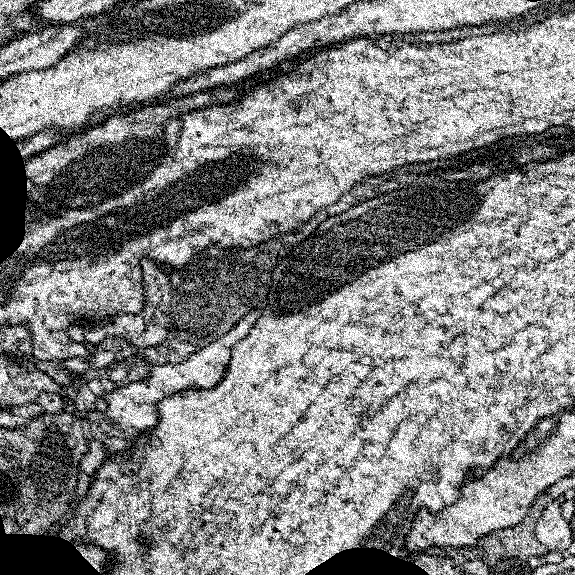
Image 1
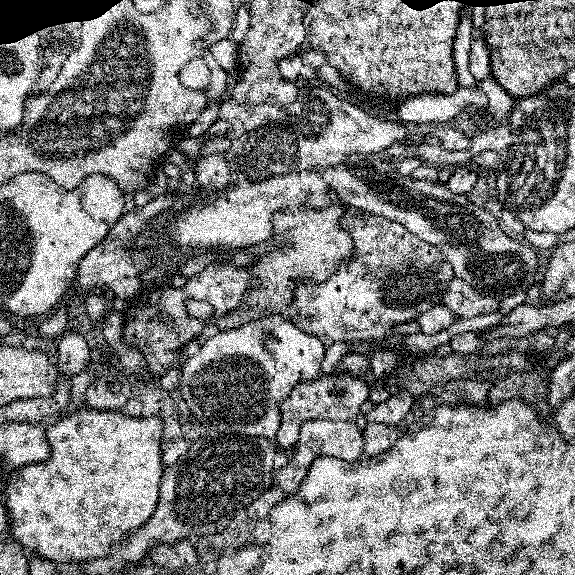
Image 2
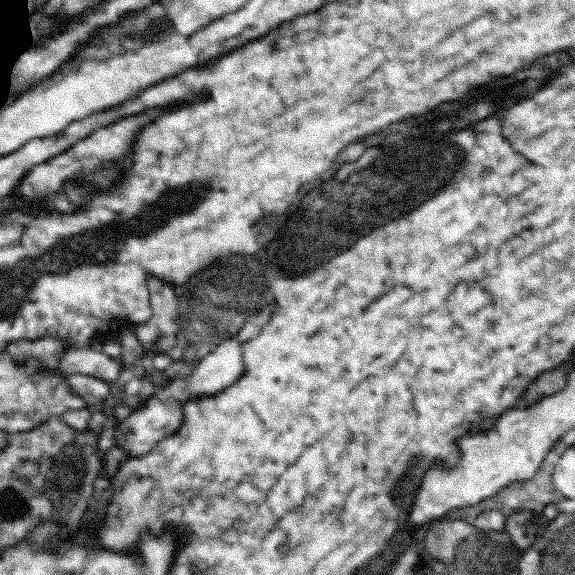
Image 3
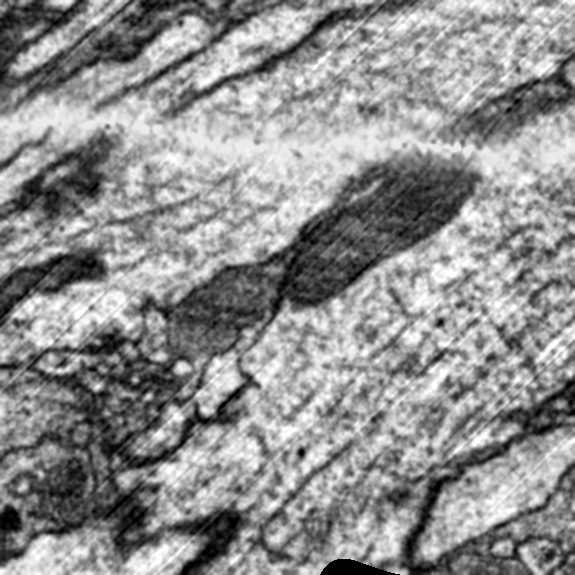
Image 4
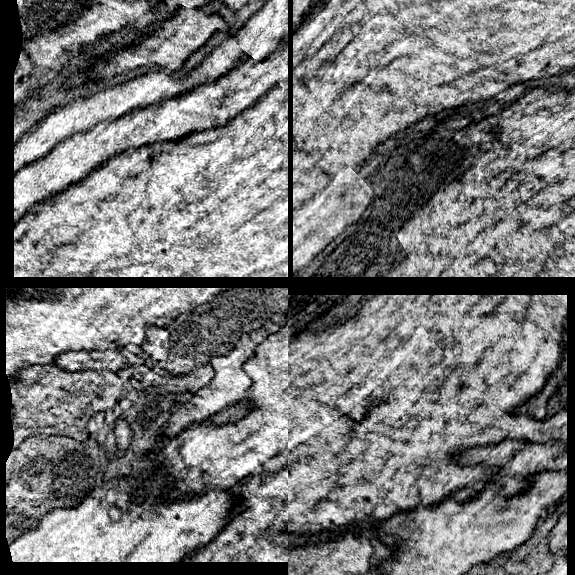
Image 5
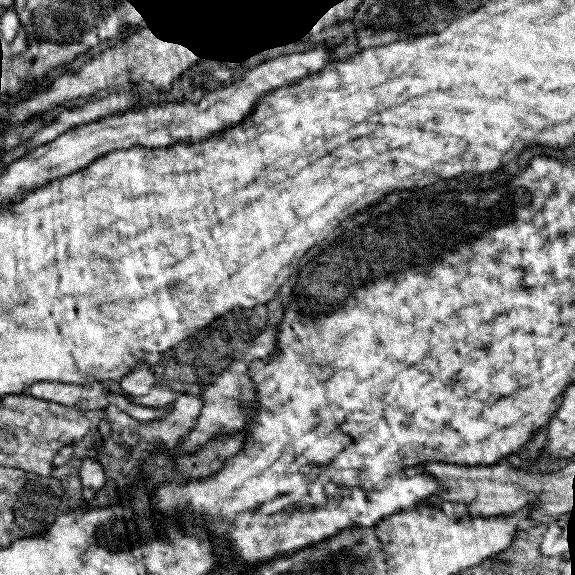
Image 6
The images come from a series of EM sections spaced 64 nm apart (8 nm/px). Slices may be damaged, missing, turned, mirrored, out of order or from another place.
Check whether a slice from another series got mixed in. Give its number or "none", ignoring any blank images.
2

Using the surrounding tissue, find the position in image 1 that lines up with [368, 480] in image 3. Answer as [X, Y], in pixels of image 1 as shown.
[350, 477]

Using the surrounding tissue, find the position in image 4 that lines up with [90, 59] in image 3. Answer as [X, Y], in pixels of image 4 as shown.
[53, 75]

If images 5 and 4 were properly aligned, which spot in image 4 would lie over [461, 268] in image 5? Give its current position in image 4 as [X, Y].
[480, 291]

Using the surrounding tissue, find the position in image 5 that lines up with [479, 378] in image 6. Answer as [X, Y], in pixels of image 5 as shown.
[476, 320]

